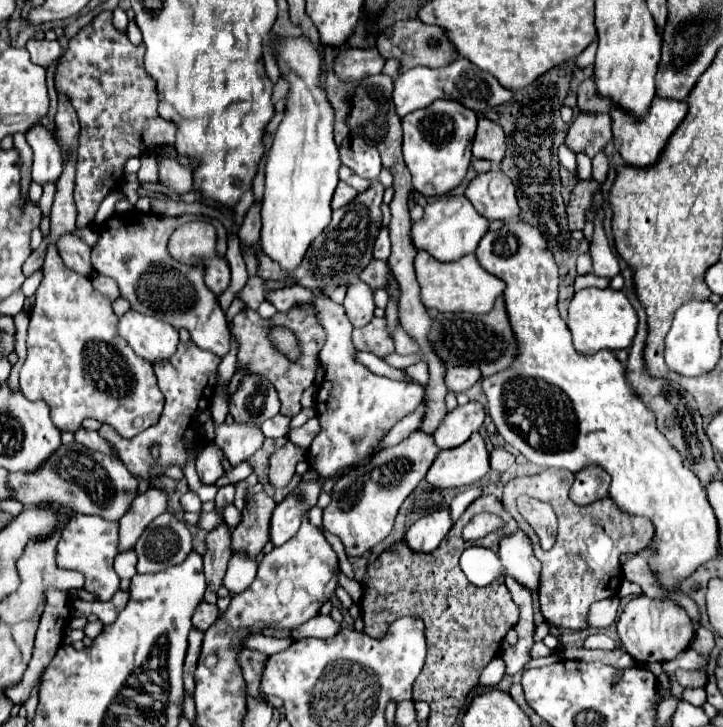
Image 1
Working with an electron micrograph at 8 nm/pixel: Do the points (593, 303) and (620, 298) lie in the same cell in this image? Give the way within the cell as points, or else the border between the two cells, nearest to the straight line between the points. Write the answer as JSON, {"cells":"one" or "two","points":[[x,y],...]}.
{"cells":"one","points":[[599,294],[619,299]]}

